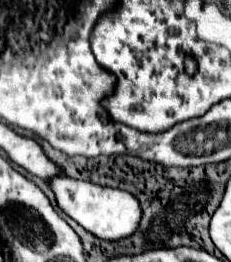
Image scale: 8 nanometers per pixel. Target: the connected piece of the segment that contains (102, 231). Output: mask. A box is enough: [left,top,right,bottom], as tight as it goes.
[49,178,143,240]

